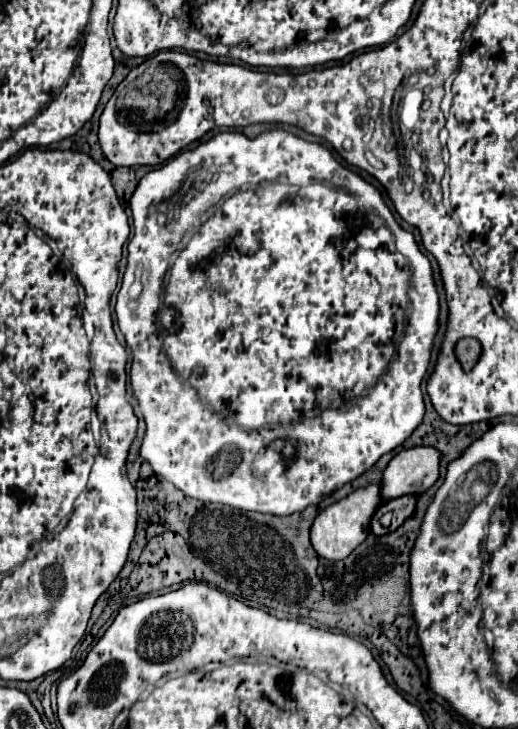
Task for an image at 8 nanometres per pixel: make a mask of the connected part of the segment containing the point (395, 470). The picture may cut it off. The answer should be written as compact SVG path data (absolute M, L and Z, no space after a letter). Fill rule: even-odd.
M433 446L401 450L383 472L385 502L405 494L423 494L439 480L439 462L439 450Z

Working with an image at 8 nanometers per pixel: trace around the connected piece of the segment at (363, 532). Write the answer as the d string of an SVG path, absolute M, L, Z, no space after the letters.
M369 484L365 488L359 488L351 492L349 496L341 498L339 502L327 506L321 510L311 526L311 544L315 552L327 560L343 560L347 558L367 536L369 536L369 524L375 510L383 504L381 498L381 484Z

